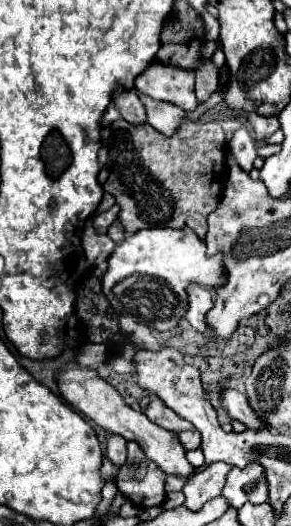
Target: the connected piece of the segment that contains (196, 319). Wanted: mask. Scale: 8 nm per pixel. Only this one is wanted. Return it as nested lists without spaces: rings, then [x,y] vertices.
[[[191,285],[189,289],[189,311],[187,311],[187,321],[195,331],[209,333],[209,327],[205,323],[207,311],[213,307],[213,297],[211,291],[203,289],[201,285]]]

